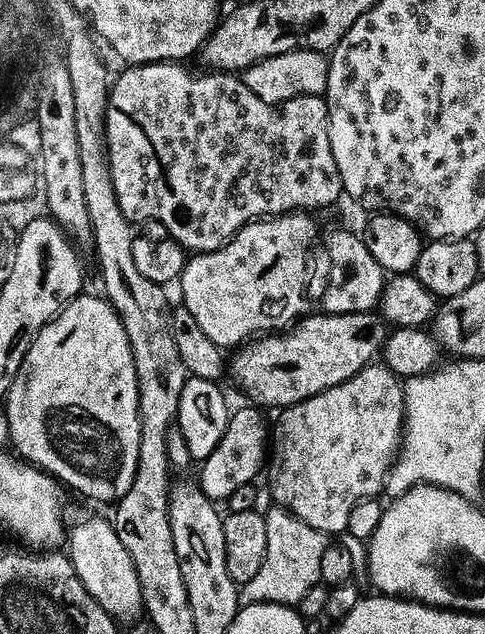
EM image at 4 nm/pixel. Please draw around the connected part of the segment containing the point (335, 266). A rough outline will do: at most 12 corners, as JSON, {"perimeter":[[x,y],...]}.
{"perimeter":[[358,232],[321,241],[324,313],[370,313],[385,270]]}

